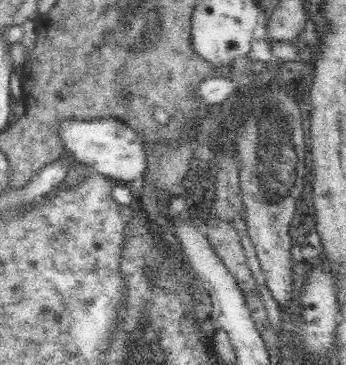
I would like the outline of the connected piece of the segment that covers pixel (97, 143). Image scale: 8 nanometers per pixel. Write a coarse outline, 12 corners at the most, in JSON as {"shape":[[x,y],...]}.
{"shape":[[124,117],[56,126],[63,152],[109,179],[148,168],[141,137]]}

